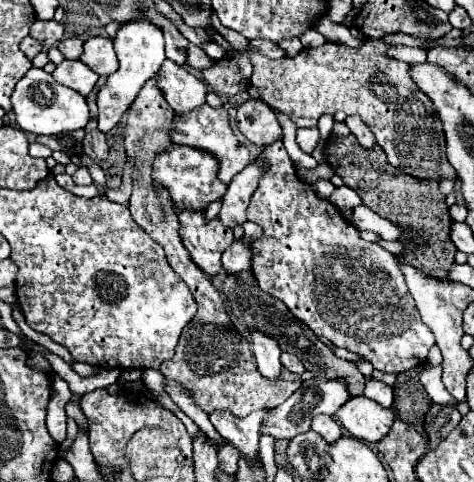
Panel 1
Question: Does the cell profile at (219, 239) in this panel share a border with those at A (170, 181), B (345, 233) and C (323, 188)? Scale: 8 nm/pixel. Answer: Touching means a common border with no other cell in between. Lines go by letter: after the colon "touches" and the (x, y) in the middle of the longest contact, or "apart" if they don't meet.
A: touches (191, 208)
B: apart
C: apart

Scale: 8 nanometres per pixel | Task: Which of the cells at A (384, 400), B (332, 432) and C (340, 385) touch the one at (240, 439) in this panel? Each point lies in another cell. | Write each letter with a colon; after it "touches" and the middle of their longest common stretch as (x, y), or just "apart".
A: apart
B: apart
C: touches (262, 421)

